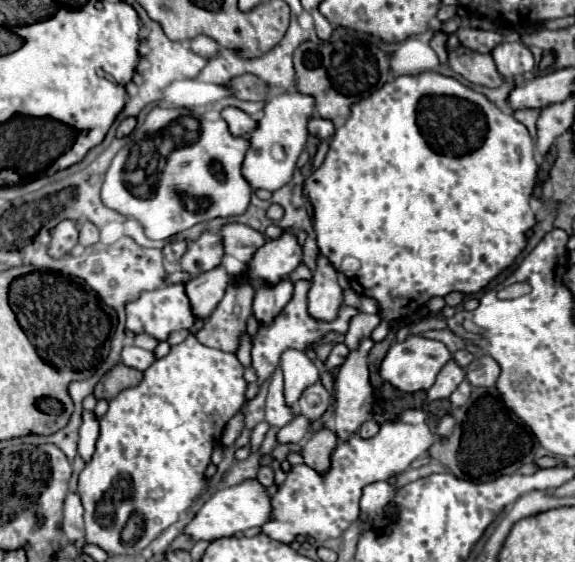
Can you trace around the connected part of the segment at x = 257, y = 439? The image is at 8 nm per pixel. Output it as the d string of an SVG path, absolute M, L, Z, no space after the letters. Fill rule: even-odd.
M261 421L255 429L253 429L253 435L251 435L251 451L257 451L263 443L263 437L265 433L269 431L269 425L265 425L265 421Z

